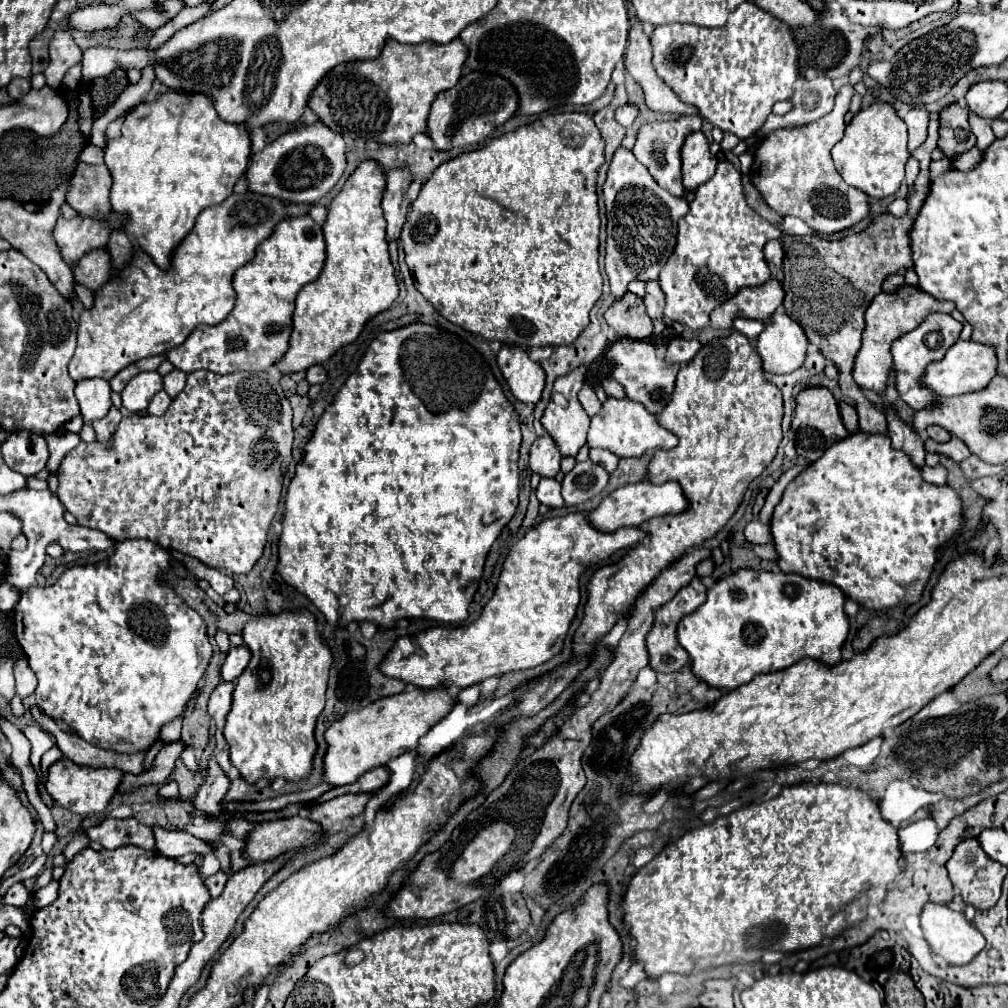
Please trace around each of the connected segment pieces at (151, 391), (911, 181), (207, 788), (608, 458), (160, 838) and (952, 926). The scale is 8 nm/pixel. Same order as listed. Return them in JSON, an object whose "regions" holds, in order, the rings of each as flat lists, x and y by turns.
{"regions":[[[141,372,133,380,129,380,125,390,121,392,123,406,133,414,135,412,145,412,151,398,161,388,163,388,163,380,161,380,161,376,157,372]],[[911,156,909,162,907,162,907,178,905,178,905,182,907,182,907,186,909,186,909,194,913,192,913,186,915,186,917,176,919,176,919,160]],[[209,756,207,776,205,776,205,782,199,788,197,796,193,798,193,806,197,810,203,810,203,812,209,812,209,814,217,816,221,812,221,802,223,802,227,790,229,790,227,774,221,770,215,756]],[[601,448,591,450,591,452,589,452,589,460,595,462,595,464,599,464,599,466,603,466,609,474,617,468,617,462,619,462,619,458,613,456,613,452,609,452,609,450,601,450]],[[153,826,151,830,155,836,155,850,167,858,179,858,189,852,197,852,203,856,211,850,209,844,185,830,165,830,161,826]],[[933,902,925,904,921,912,921,928,923,928,925,940,929,942,931,950,943,956,949,964,971,962,987,944,985,936,963,916,963,912,955,912,947,904,933,904]]]}

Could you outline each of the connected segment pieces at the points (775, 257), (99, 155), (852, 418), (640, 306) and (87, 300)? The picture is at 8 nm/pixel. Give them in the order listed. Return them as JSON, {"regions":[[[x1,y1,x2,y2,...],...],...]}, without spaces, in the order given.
{"regions":[[[769,240,765,244,765,260,769,264,775,264,775,266,781,266,781,260,783,260,783,248,779,244,779,240]],[[89,144,89,146,83,150,81,160,83,160,83,162,87,162,87,164,101,164,101,162,103,162,103,150,93,148,93,146]],[[839,402,839,412,841,412,841,420,845,424,845,428,853,434,859,430,859,424,857,424,857,410,851,406,851,404,845,404,845,402]],[[625,292,625,296,615,300,605,312,605,320,619,338,629,336,635,340,645,340,653,334,653,322,645,312,643,298,633,292]],[[75,280,75,294,79,296,79,300,83,302,85,308,91,308,91,306,93,306,93,292,89,292,89,288,85,288,85,286,79,284,77,280]]]}

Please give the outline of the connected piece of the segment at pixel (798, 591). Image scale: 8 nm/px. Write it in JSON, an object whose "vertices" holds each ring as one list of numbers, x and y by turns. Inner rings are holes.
{"vertices":[[739,568,737,572,717,580,707,590,707,602,693,614,681,618,677,628,679,644,689,652,693,674,715,688,735,690,751,682,759,674,789,668,803,658,815,658,829,666,841,662,841,646,849,634,849,620,843,610,845,594,841,588,809,580,801,574,785,572,755,572,753,568]]}

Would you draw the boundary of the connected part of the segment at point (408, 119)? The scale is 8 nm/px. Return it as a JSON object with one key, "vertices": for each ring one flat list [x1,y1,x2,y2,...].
{"vertices":[[461,38,449,44,401,44,387,40,375,60,339,64,317,84,309,108,337,134,357,142,409,144,415,134,427,132,427,118,439,92,453,88,461,78,467,46]]}

